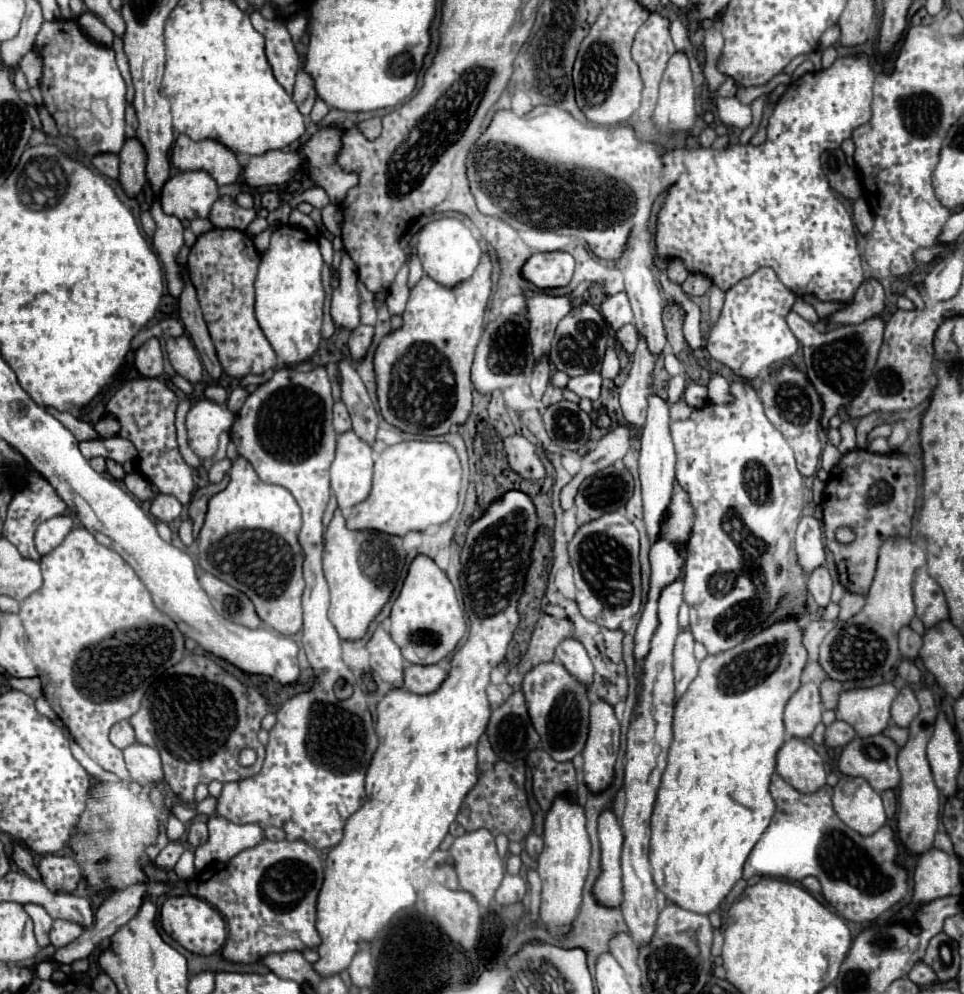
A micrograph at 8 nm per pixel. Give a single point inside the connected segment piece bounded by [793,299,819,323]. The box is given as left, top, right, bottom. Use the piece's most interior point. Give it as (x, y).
(804, 309)

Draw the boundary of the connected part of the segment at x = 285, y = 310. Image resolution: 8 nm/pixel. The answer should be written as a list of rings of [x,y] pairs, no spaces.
[[[281,225],[273,233],[271,247],[261,257],[259,275],[255,279],[255,315],[271,347],[285,365],[307,361],[319,347],[325,301],[321,269],[323,257],[317,239],[291,225]]]

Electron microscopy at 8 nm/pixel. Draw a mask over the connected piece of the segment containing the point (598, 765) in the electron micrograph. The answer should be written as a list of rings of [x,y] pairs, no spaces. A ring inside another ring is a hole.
[[[605,699],[591,701],[589,737],[583,749],[585,783],[589,791],[603,791],[613,781],[613,765],[619,749],[619,721]]]

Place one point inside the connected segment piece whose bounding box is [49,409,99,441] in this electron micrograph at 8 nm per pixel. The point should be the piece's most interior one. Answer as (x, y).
(83, 431)

